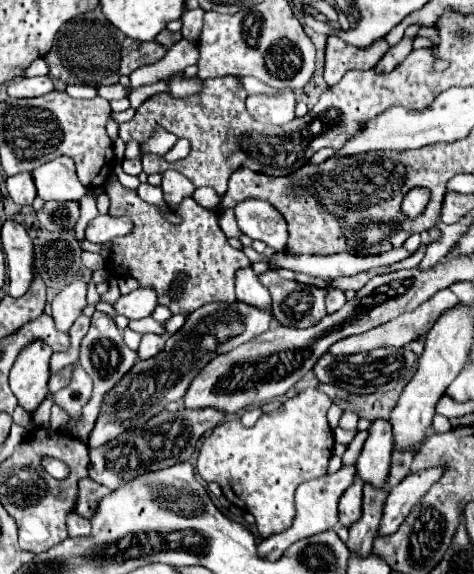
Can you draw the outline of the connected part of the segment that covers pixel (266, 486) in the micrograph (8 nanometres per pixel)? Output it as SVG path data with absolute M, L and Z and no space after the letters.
M308 388L286 400L278 410L264 414L254 426L246 428L238 418L232 418L216 426L202 442L198 474L206 482L216 482L230 502L254 514L262 540L290 528L296 514L296 488L326 474L334 448L332 428L326 420L330 406L332 400L324 392Z

